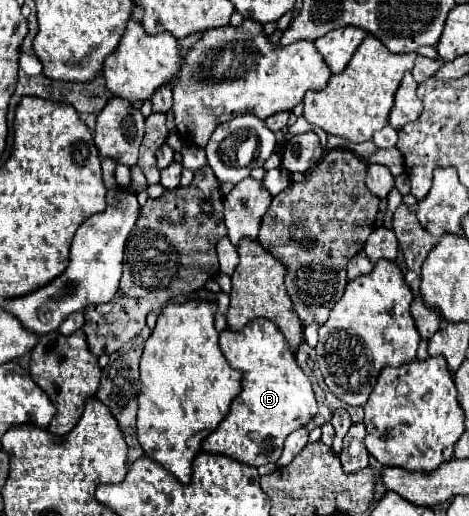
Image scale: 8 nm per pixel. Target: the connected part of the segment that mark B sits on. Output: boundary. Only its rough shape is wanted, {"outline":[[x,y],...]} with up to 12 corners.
{"outline":[[266,318],[220,332],[242,392],[202,450],[254,468],[318,412]]}

